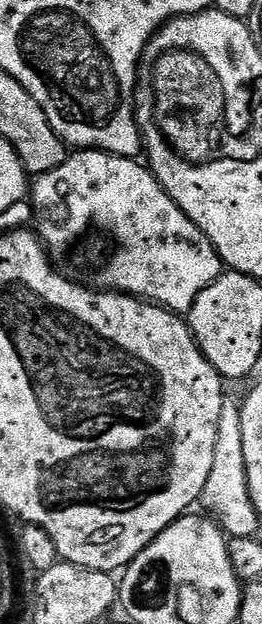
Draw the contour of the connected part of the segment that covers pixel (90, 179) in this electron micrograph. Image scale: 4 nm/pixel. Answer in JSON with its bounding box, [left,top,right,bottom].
[30,149,222,315]

